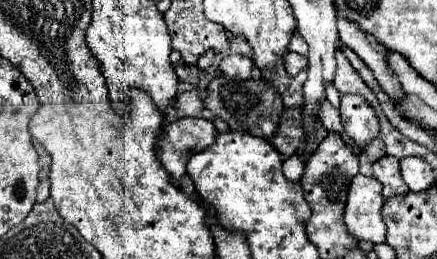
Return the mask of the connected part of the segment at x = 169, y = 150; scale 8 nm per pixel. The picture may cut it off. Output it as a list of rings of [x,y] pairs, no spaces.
[[[180,118],[172,124],[162,124],[158,160],[174,186],[180,188],[180,178],[186,176],[190,156],[208,148],[216,140],[216,134],[214,124],[204,118]]]

